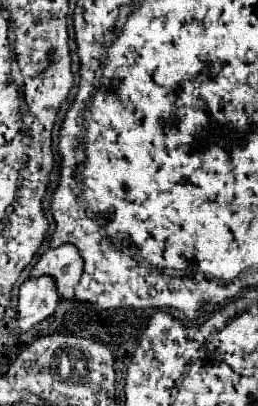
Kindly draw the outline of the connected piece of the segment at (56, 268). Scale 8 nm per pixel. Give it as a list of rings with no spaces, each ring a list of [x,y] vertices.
[[[71,243],[57,249],[47,249],[31,269],[31,277],[49,275],[55,279],[55,287],[61,299],[73,299],[77,279],[81,277],[81,255]]]

